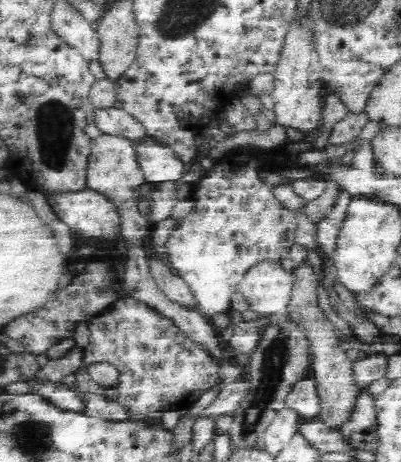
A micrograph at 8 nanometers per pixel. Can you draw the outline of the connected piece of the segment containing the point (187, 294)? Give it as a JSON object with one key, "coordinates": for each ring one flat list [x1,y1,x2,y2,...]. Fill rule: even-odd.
{"coordinates":[[157,256,149,261,154,279,171,302,190,311,200,311,191,287,183,279,171,274,171,269,167,267,163,257]]}

